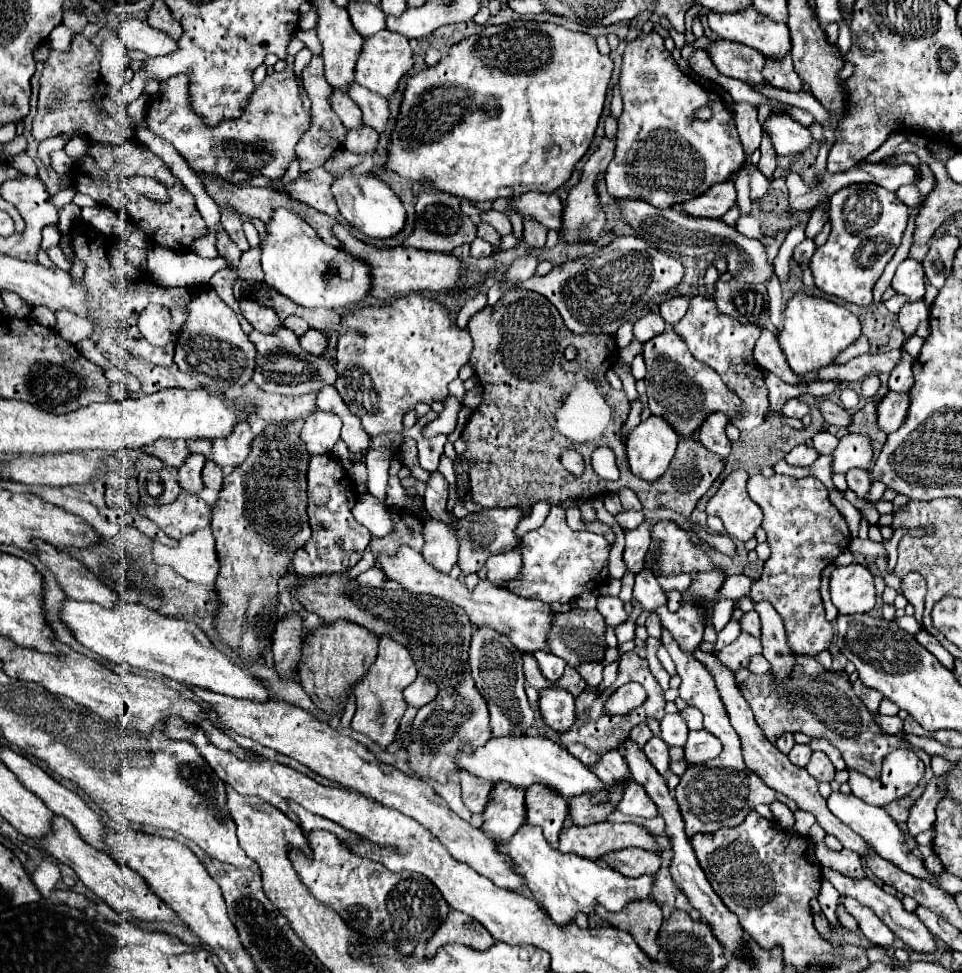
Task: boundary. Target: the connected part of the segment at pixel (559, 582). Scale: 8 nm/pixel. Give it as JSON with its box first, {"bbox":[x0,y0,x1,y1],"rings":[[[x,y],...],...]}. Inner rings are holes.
{"bbox":[498,507,610,603],"rings":[[[552,507],[544,525],[522,537],[520,553],[522,569],[514,579],[498,587],[504,587],[524,599],[540,599],[544,603],[570,603],[580,593],[598,589],[608,581],[610,545],[602,535],[594,535],[590,531],[572,531],[566,525],[566,515],[560,507]]]}

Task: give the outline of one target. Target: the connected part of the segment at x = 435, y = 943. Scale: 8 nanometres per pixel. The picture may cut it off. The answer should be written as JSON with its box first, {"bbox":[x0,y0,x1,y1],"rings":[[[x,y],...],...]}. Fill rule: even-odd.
{"bbox":[426,909,496,957],"rings":[[[450,909],[450,915],[446,915],[440,931],[436,931],[432,939],[428,939],[426,957],[436,955],[436,951],[446,943],[468,943],[470,947],[484,951],[496,941],[492,939],[492,935],[488,935],[488,931],[484,931],[484,927],[480,927],[480,923],[476,923],[476,919],[464,915],[462,911]]]}

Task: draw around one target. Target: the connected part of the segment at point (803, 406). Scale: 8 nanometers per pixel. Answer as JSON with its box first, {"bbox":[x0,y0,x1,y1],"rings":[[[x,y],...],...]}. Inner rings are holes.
{"bbox":[782,399,810,419],"rings":[[[790,399],[784,407],[782,407],[782,413],[786,417],[796,417],[796,419],[802,419],[804,415],[810,413],[810,405],[800,401],[800,399]]]}

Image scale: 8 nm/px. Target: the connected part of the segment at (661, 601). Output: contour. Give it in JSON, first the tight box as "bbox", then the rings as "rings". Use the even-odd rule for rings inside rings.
{"bbox":[632,567,666,611],"rings":[[[646,567],[636,575],[636,583],[632,589],[632,597],[642,603],[644,611],[650,611],[654,607],[666,605],[666,593],[656,583],[656,575]]]}

